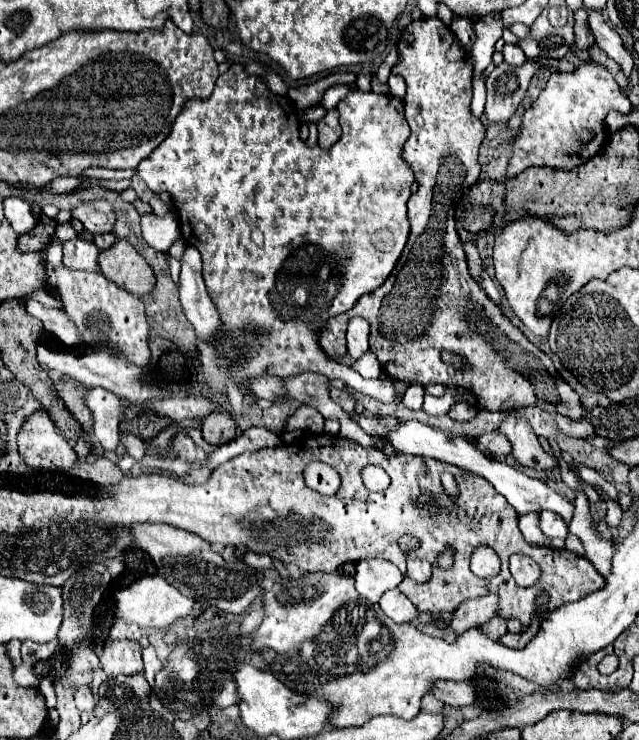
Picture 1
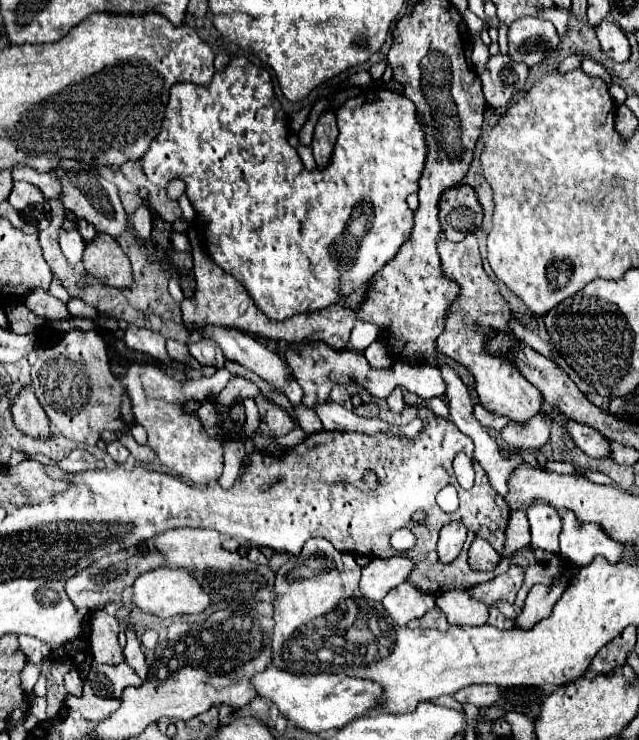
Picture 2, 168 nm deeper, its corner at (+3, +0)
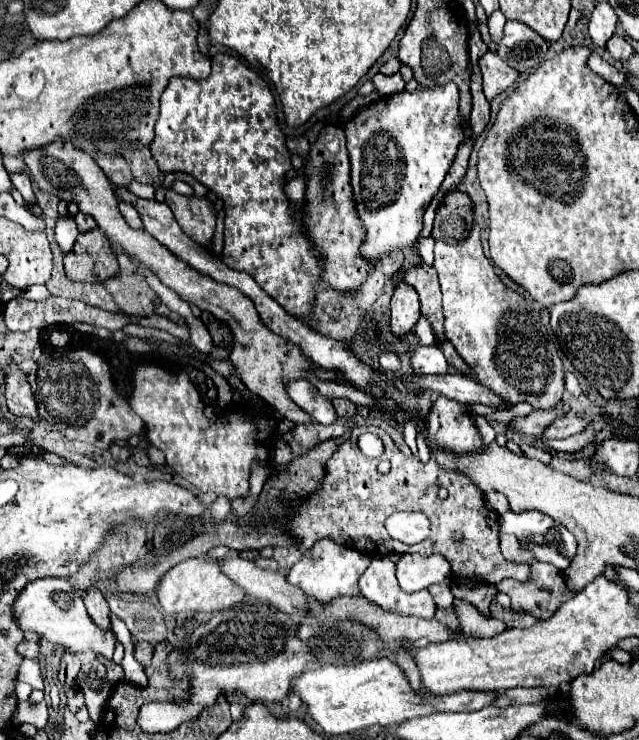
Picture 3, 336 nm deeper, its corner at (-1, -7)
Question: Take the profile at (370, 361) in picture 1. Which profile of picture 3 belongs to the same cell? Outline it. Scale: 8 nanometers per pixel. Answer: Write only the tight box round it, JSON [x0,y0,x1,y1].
[380,352,402,372]

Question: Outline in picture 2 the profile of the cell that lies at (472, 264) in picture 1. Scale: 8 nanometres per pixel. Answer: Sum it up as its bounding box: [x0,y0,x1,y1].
[436,233,542,425]

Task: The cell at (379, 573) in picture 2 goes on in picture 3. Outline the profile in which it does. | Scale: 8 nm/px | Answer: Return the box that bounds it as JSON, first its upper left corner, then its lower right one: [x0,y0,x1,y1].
[396,554,452,592]

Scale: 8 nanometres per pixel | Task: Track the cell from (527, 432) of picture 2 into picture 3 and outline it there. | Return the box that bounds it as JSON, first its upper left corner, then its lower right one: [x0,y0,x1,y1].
[544,416,588,438]

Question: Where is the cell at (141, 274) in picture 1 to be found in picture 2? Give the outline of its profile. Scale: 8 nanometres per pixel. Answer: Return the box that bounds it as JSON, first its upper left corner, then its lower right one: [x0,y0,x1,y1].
[82,235,134,289]

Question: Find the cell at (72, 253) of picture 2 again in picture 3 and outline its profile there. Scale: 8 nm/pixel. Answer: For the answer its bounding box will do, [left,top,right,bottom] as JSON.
[54,216,78,254]

